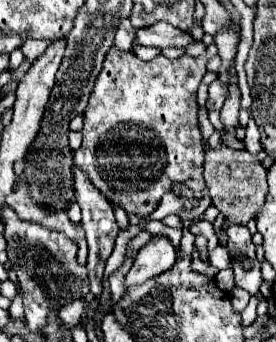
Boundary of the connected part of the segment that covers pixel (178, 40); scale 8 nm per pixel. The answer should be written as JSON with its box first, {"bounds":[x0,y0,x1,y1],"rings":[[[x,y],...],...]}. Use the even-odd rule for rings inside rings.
{"bounds":[132,23,194,49],"rings":[[[156,23],[144,29],[136,29],[132,45],[134,47],[150,45],[150,47],[164,49],[164,47],[186,47],[190,41],[194,41],[190,33],[176,29],[170,23]]]}

